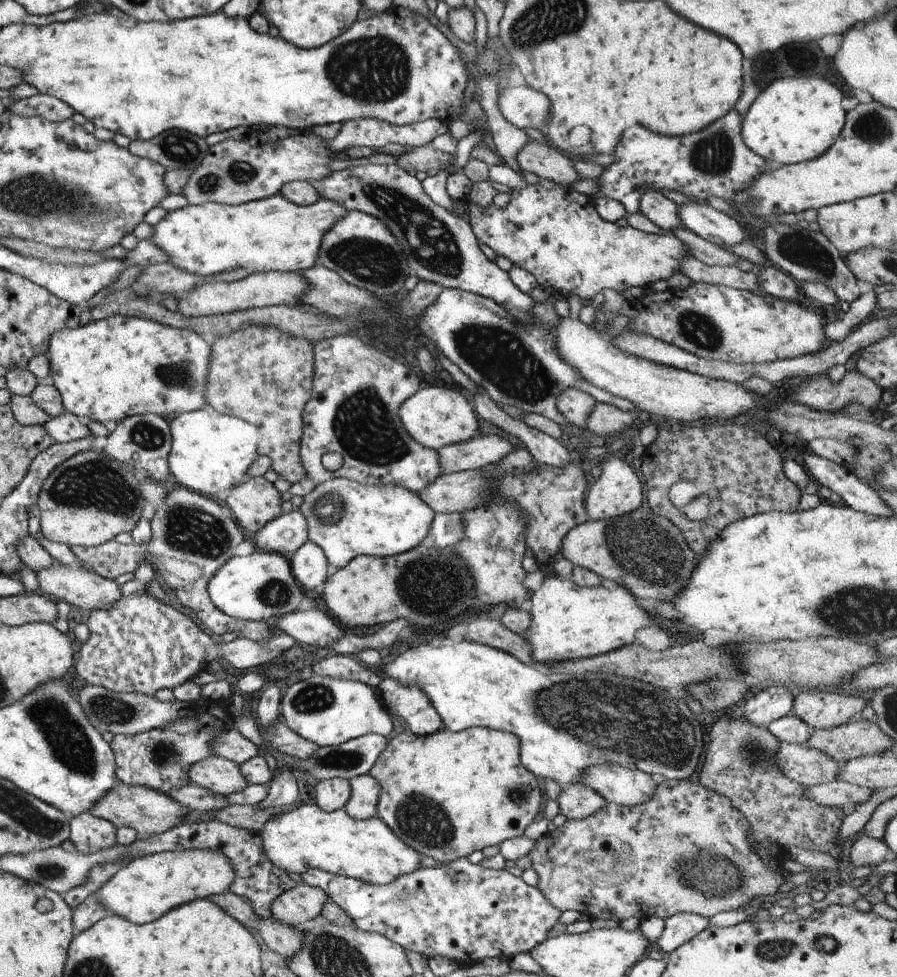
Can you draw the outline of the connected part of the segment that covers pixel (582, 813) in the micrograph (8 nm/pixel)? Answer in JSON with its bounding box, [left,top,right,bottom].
[554,784,609,820]

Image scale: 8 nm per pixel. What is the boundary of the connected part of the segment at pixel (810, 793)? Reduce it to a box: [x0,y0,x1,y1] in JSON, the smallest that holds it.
[805,780,875,814]

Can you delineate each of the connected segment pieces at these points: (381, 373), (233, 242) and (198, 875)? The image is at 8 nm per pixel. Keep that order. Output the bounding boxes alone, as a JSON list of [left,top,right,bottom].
[[300,335,442,492],[148,194,348,279],[96,848,234,924]]

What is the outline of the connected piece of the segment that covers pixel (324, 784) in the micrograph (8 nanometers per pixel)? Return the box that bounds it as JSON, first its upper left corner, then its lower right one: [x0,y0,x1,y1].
[315,778,351,813]

